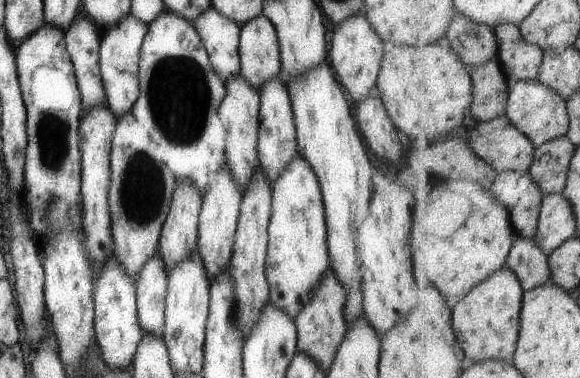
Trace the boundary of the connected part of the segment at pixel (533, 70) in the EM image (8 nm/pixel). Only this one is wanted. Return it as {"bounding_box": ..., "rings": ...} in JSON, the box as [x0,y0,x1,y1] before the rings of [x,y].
{"bounding_box":[495,24,544,81],"rings":[[[515,24],[500,25],[495,28],[495,33],[499,38],[498,61],[508,78],[519,81],[538,79],[544,51],[538,45],[529,43]]]}

